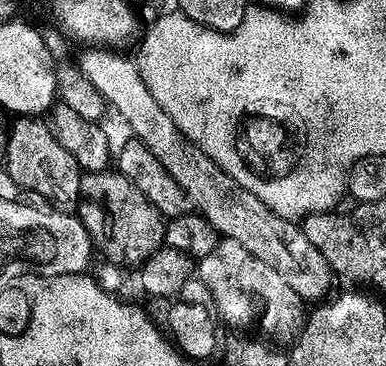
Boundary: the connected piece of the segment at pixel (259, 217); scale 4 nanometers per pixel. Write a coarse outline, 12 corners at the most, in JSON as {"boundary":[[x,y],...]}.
{"boundary":[[76,62],[219,236],[303,301],[336,276],[295,220],[232,181],[160,109],[137,62]]}

